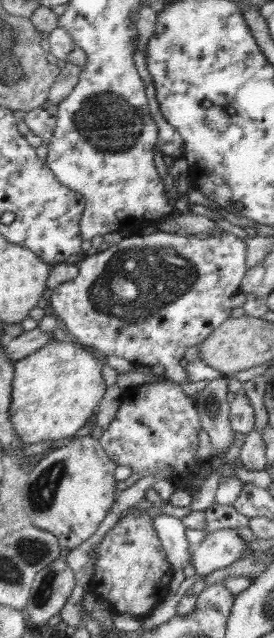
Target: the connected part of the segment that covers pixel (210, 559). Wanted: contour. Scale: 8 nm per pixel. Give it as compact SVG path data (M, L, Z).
M237 529L216 530L206 533L203 541L191 547L192 564L197 574L207 575L233 564L248 548Z

